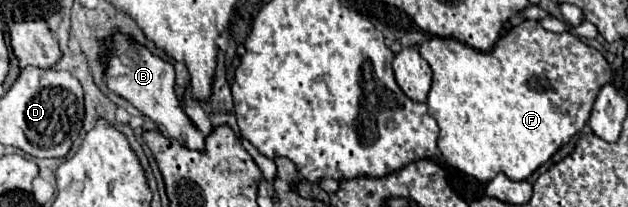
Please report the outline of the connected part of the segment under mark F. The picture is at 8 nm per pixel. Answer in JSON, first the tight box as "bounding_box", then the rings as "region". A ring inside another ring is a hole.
{"bounding_box":[420,20,612,182],"region":[[[524,20],[522,24],[514,26],[508,34],[504,34],[492,52],[476,52],[474,48],[458,42],[458,40],[452,40],[452,38],[430,38],[426,42],[420,44],[420,56],[430,64],[432,72],[434,72],[434,78],[432,78],[432,88],[430,88],[430,104],[428,104],[428,110],[430,114],[436,118],[438,122],[438,148],[442,152],[442,156],[446,158],[446,162],[458,170],[462,170],[464,174],[468,176],[474,176],[476,180],[480,182],[490,182],[498,172],[504,172],[508,178],[512,180],[526,180],[528,176],[532,176],[542,164],[546,164],[564,144],[570,142],[572,136],[576,136],[584,124],[588,122],[590,118],[590,112],[592,112],[592,106],[594,106],[594,100],[596,100],[596,94],[600,92],[600,88],[604,84],[608,84],[612,80],[612,70],[610,70],[610,64],[606,62],[606,58],[592,46],[584,44],[580,38],[576,38],[574,34],[570,32],[562,32],[562,34],[554,34],[554,32],[548,32],[544,30],[536,20]]]}

